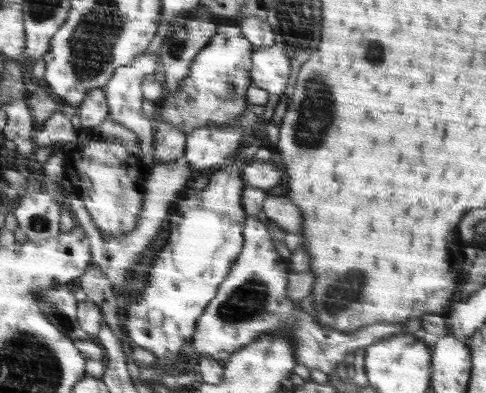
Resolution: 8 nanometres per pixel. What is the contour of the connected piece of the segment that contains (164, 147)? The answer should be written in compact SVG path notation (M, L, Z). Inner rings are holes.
M162 122L154 134L155 164L168 163L182 157L185 151L187 132L176 129L172 125Z

